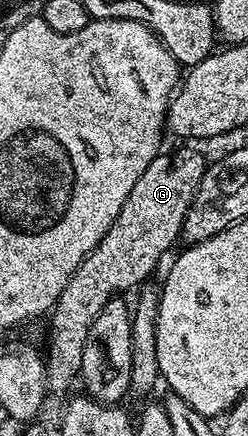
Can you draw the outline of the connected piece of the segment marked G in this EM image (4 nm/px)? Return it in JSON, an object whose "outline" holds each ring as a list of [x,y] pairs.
{"outline":[[[198,150],[166,153],[157,154],[152,164],[144,168],[144,176],[140,176],[132,192],[128,192],[128,200],[124,200],[120,216],[112,220],[112,228],[104,232],[100,244],[96,244],[80,268],[72,272],[72,280],[68,280],[64,292],[60,292],[48,315],[50,343],[44,349],[44,361],[46,393],[51,403],[61,403],[79,381],[84,344],[96,316],[100,316],[100,308],[104,308],[108,300],[125,295],[125,290],[133,291],[141,287],[149,279],[146,277],[161,264],[162,257],[173,248],[174,241],[178,242],[182,235],[186,213],[198,194],[198,185],[205,174],[208,158]]]}

